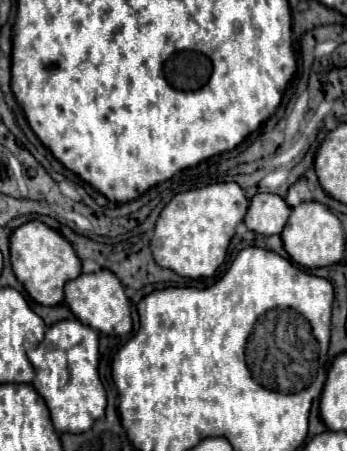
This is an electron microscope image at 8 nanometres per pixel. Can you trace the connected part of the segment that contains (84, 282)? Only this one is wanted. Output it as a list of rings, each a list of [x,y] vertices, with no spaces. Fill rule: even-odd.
[[[100,269],[96,273],[82,273],[80,277],[68,281],[64,285],[64,301],[80,319],[84,325],[90,325],[92,329],[106,333],[106,335],[126,335],[132,331],[132,315],[130,315],[130,301],[124,293],[124,285],[120,279],[108,271]]]

